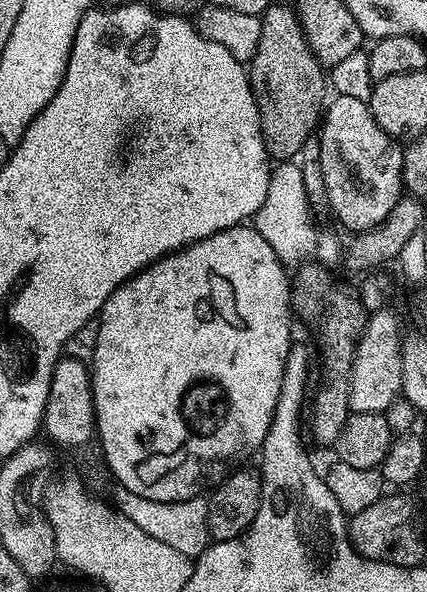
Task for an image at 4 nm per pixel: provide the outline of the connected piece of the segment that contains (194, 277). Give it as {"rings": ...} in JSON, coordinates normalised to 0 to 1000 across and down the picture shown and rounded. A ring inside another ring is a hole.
{"rings":[[[560,380],[555,383],[536,383],[515,394],[506,394],[485,404],[471,404],[447,414],[447,417],[429,417],[426,422],[407,426],[403,431],[389,431],[379,438],[370,438],[363,444],[354,444],[326,465],[314,465],[290,481],[281,481],[253,502],[253,508],[244,508],[239,524],[225,541],[230,549],[230,568],[225,569],[225,596],[215,608],[215,625],[211,627],[213,657],[220,660],[220,691],[222,711],[227,715],[227,742],[239,750],[239,762],[248,769],[251,782],[260,789],[269,811],[283,821],[309,826],[309,833],[328,833],[328,840],[347,840],[347,846],[375,846],[377,850],[410,850],[412,846],[431,846],[433,843],[461,843],[494,819],[508,819],[529,807],[536,782],[548,782],[555,775],[567,775],[574,769],[585,769],[607,760],[618,745],[618,738],[628,731],[628,725],[637,718],[637,704],[646,691],[646,677],[656,671],[656,644],[665,637],[665,617],[670,605],[684,584],[679,574],[679,532],[684,539],[684,478],[674,470],[672,453],[651,439],[646,427],[637,421],[637,414],[628,414],[628,407],[618,407],[618,400],[609,400],[609,394],[593,380]]]}

